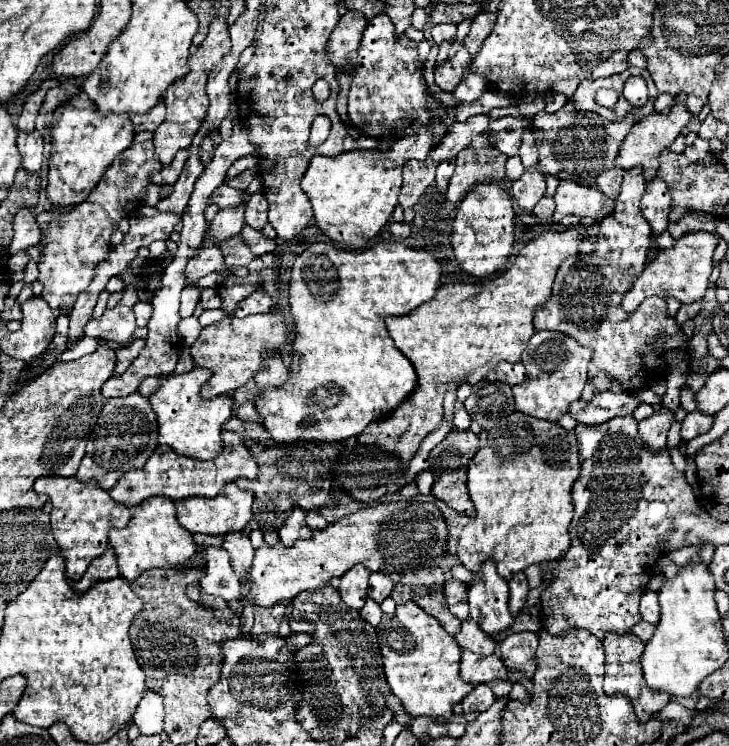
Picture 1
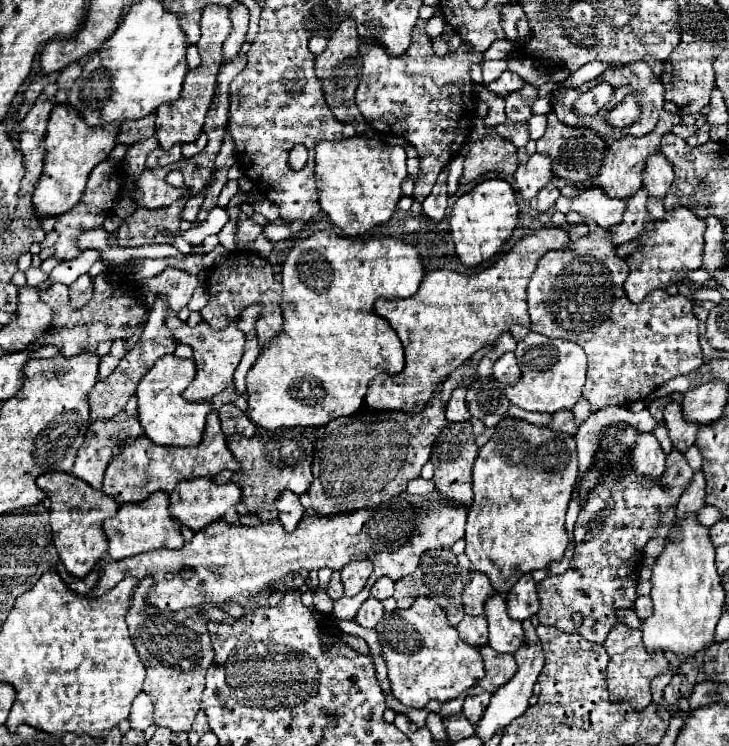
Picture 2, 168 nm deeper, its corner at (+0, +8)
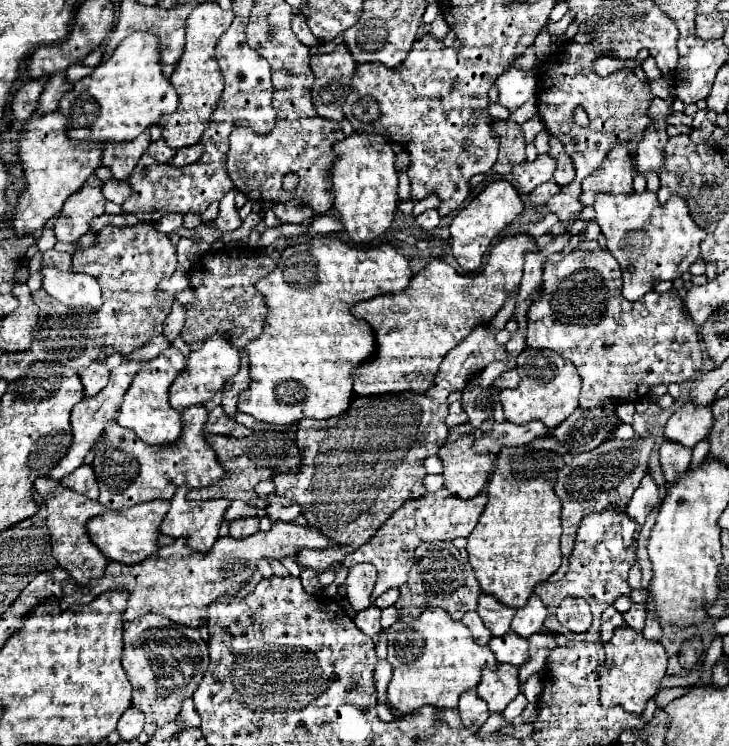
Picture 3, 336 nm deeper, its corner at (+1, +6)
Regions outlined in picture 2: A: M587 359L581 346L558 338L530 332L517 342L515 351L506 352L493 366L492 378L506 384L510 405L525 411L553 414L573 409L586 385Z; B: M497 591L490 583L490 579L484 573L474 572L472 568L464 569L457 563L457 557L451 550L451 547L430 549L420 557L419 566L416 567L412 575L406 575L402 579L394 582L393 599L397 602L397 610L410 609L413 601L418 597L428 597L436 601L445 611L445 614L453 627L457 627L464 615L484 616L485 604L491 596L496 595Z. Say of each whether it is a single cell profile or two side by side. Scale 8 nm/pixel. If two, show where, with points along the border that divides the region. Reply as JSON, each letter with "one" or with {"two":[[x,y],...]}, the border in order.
{"A":{"two":[[514,352],[520,369],[520,379],[514,384],[506,386]]},"B":{"two":[[474,572],[465,584],[462,592],[463,610],[466,613]]}}

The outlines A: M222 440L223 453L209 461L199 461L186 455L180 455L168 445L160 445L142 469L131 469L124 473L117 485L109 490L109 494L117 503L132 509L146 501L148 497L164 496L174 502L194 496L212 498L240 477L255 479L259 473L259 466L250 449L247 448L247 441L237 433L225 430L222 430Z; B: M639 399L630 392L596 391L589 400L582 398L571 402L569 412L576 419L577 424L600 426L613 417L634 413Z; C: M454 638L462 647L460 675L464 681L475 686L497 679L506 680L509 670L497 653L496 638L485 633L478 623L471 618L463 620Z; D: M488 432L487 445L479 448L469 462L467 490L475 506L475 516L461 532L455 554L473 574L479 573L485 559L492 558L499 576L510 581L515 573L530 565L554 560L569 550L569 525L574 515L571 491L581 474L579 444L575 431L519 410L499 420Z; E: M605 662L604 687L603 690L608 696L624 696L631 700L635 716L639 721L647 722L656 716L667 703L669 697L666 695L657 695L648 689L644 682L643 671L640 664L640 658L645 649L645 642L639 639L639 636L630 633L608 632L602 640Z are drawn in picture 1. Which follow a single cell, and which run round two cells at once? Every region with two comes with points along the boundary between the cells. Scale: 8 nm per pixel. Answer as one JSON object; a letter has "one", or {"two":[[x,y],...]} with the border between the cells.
{"A":"one","B":"one","C":{"two":[[462,650],[467,649],[481,655],[490,654],[493,651],[496,652]]},"D":"one","E":"one"}

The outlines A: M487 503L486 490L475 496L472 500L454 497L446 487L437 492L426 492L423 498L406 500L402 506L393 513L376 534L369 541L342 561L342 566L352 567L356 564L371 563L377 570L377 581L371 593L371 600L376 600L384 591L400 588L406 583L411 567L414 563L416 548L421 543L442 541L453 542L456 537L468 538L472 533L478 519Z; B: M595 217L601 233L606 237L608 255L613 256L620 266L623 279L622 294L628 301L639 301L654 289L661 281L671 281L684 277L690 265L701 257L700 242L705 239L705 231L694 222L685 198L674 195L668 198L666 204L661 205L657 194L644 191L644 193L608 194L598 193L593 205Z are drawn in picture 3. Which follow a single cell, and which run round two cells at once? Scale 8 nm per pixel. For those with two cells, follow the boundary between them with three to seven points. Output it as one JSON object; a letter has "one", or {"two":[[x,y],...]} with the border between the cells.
{"A":"one","B":"one"}

